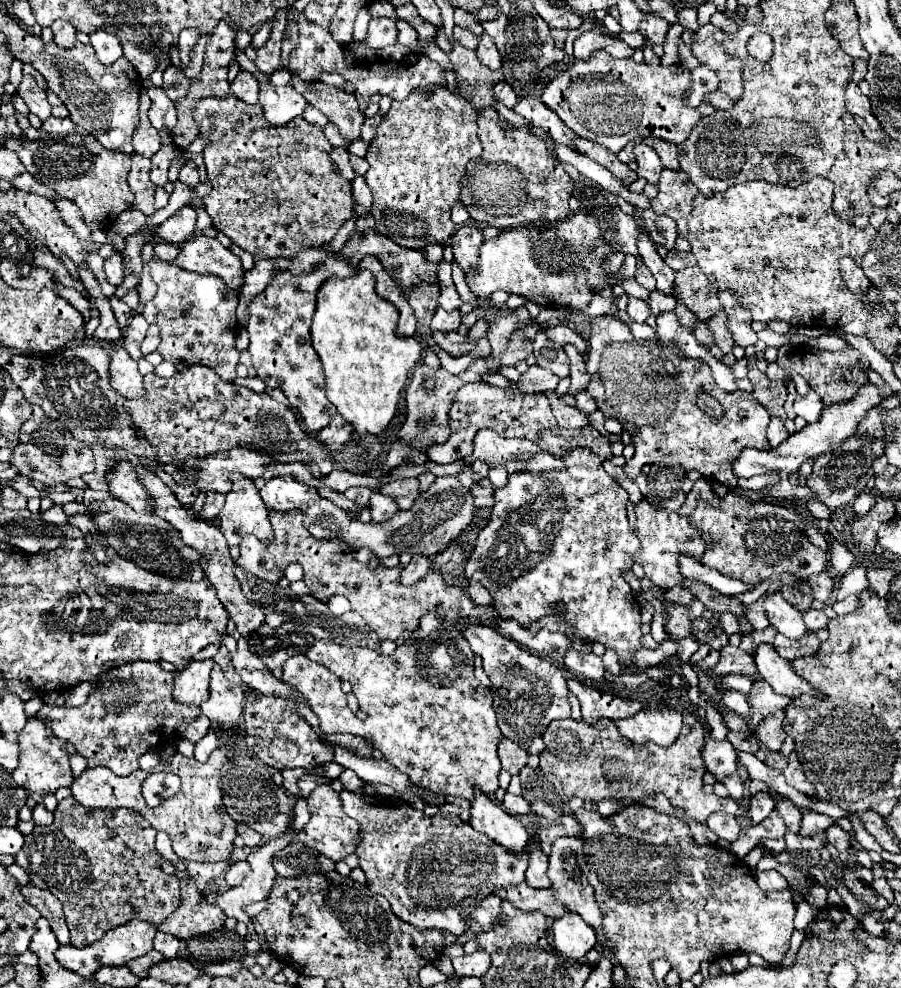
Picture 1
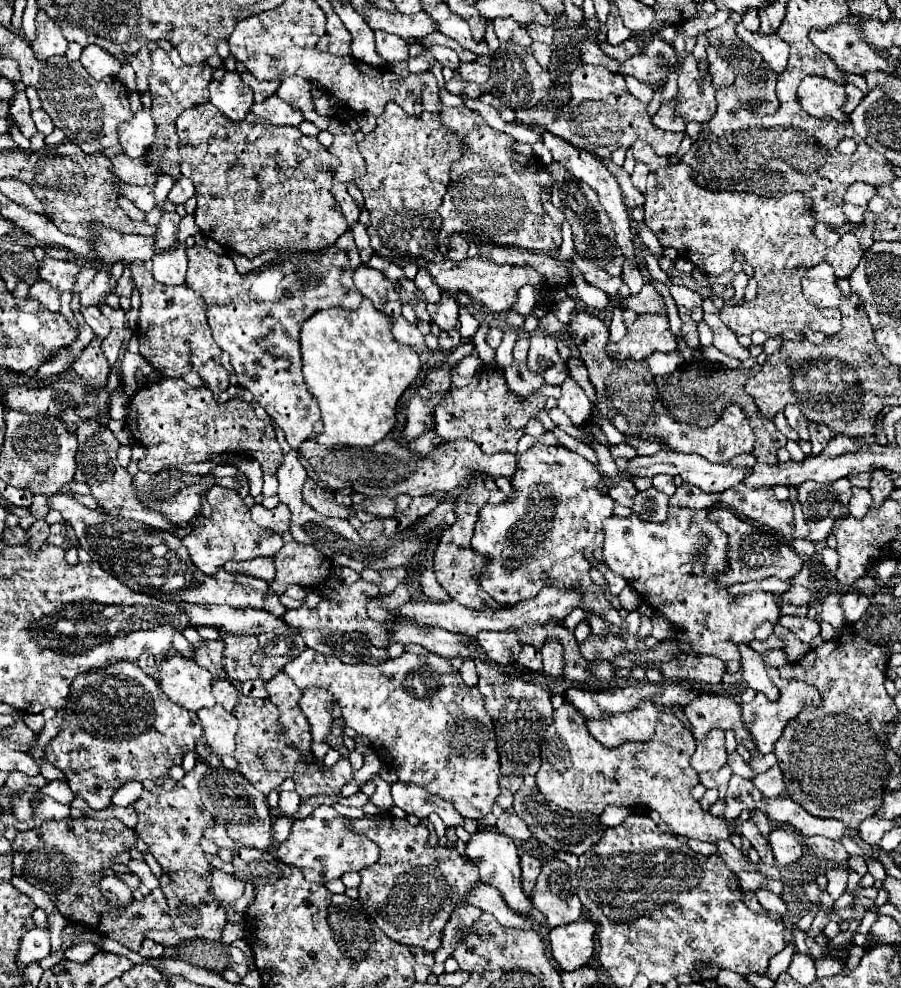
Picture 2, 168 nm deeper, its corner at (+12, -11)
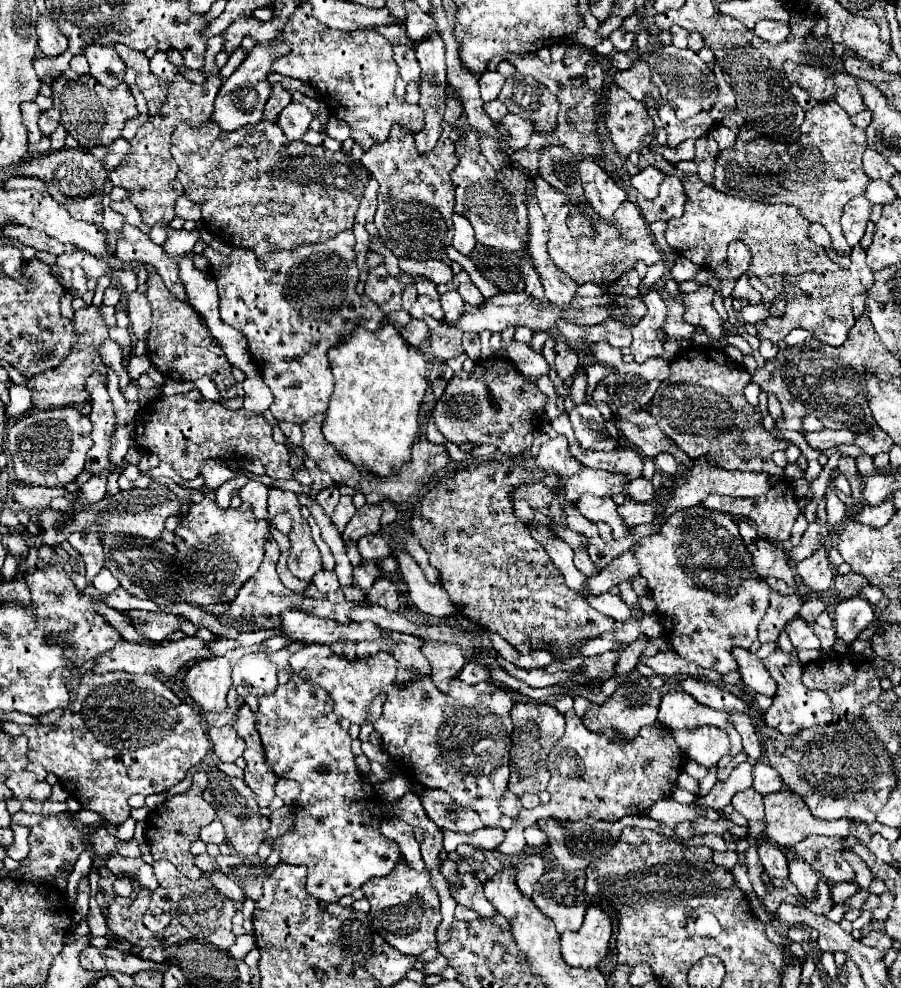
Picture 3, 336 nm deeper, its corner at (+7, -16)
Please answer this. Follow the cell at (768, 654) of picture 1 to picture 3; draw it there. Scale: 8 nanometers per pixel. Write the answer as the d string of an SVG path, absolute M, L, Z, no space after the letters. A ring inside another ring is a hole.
M733 648L733 656L739 664L739 672L741 672L741 680L759 694L765 696L775 696L777 694L777 684L771 678L771 674L767 672L767 668L763 666L763 662L759 660L757 654L745 650L745 648Z

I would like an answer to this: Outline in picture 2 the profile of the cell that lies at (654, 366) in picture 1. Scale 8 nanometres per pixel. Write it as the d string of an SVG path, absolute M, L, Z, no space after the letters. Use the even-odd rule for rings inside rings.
M574 309L570 315L568 331L572 331L572 339L580 351L582 361L586 363L590 381L598 393L600 403L596 405L596 411L600 411L624 435L628 435L628 437L638 435L642 439L660 437L660 441L666 443L672 451L698 453L712 463L726 463L740 453L752 451L754 433L752 433L750 423L744 417L740 405L736 405L736 403L728 405L722 419L718 419L716 425L712 425L708 429L698 429L694 425L682 425L682 423L674 421L674 417L668 413L668 409L660 403L660 399L656 395L654 379L648 373L648 367L644 365L644 361L618 363L616 359L610 359L606 355L606 347L610 343L608 341L610 331L598 317L588 315L586 311Z

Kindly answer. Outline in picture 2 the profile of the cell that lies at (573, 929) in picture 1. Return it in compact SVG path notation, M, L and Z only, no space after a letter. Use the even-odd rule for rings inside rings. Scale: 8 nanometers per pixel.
M586 917L550 931L552 957L562 971L574 971L588 963L594 953L594 933L596 925Z

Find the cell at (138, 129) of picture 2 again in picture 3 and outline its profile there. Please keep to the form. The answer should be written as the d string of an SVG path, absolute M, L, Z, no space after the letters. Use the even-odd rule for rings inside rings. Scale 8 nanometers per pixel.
M117 138L117 140L109 146L109 150L107 150L107 158L103 160L105 170L115 168L115 166L117 166L129 152L131 152L131 142L125 140L125 138Z

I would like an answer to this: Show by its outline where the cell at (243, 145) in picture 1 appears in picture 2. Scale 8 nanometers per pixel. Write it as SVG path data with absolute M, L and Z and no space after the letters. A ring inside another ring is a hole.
M202 103L198 107L192 107L192 109L186 109L180 113L180 117L176 119L176 133L178 133L178 147L180 147L180 167L182 167L182 175L184 177L190 177L194 187L196 187L196 201L198 201L198 207L196 207L196 213L194 213L194 219L196 219L196 225L200 227L200 233L208 239L214 239L216 243L220 243L222 247L230 249L230 251L236 251L248 259L254 259L256 255L272 249L272 251L286 251L286 249L292 249L292 251L318 251L318 249L326 249L330 245L336 243L336 239L348 229L346 225L346 219L332 195L332 179L334 179L334 171L338 167L338 159L334 159L334 155L330 155L330 151L316 139L316 137L306 137L298 131L298 127L274 127L272 123L268 123L266 119L260 119L258 115L250 113L246 119L242 121L230 121L226 119L212 103Z

